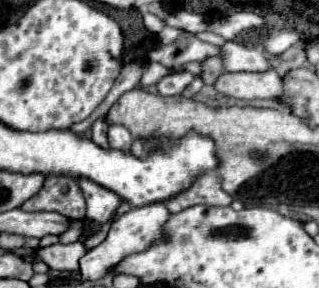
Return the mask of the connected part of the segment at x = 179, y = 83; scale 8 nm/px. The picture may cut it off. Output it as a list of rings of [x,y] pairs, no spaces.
[[[175,71],[167,77],[163,77],[159,83],[157,83],[157,91],[159,95],[181,95],[181,91],[195,79],[193,73],[187,73],[187,71]]]

